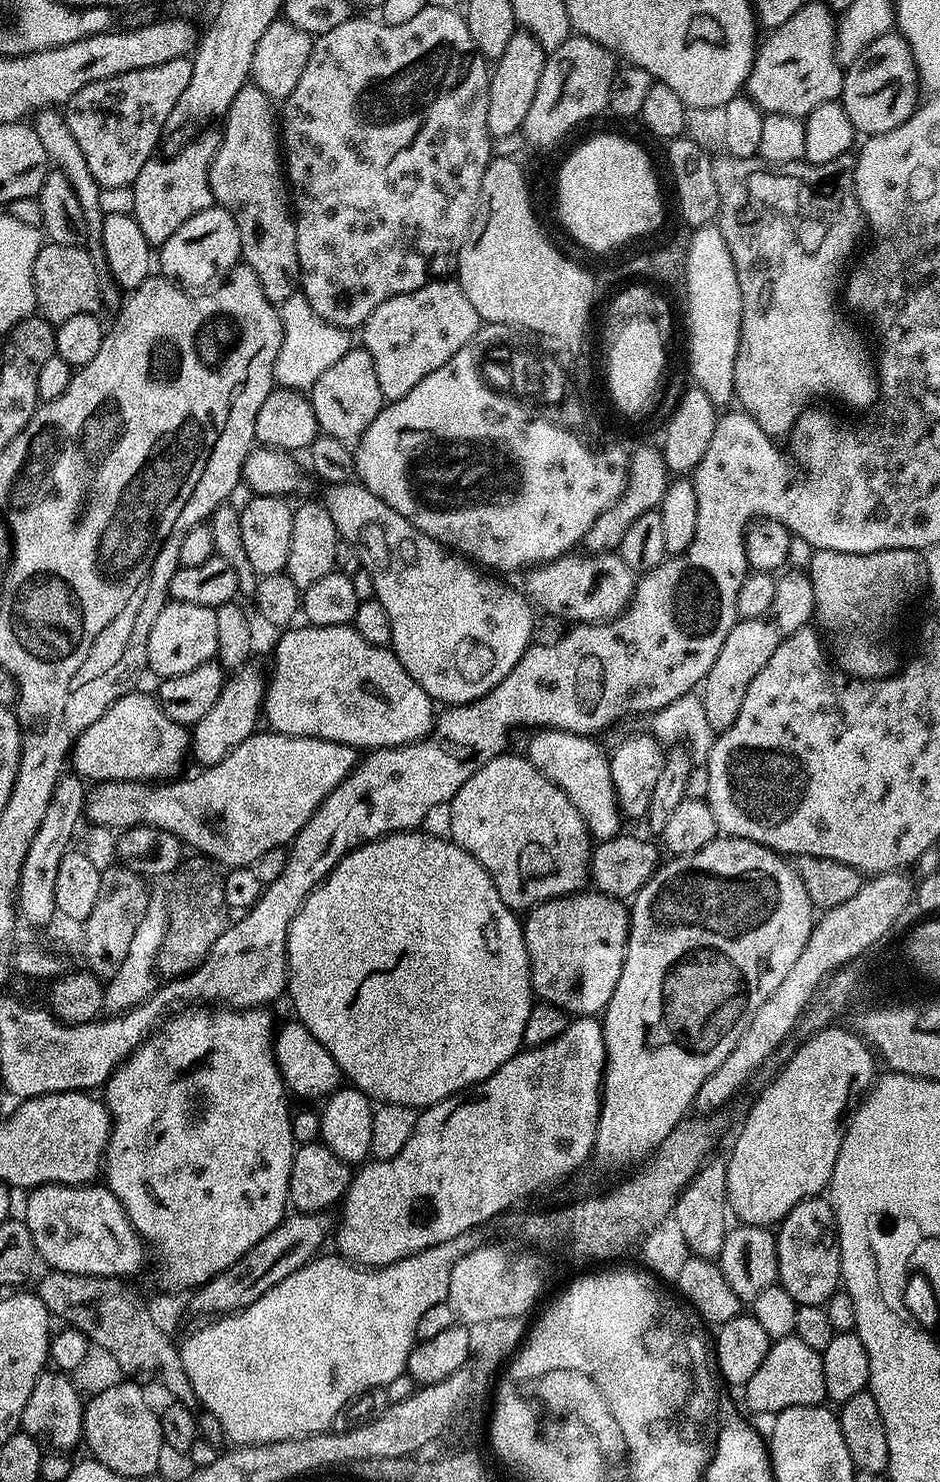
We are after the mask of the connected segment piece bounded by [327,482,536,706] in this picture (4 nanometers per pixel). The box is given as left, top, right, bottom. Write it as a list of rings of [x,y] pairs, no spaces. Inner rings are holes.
[[[334,484],[327,491],[332,496],[328,509],[339,539],[350,542],[350,546],[358,550],[360,567],[374,578],[375,599],[380,600],[382,606],[386,606],[386,614],[390,614],[390,647],[410,678],[414,678],[433,701],[440,703],[441,700],[444,706],[469,704],[494,690],[494,686],[514,670],[524,651],[533,643],[532,627],[536,620],[532,617],[534,608],[527,595],[519,587],[511,588],[495,580],[500,578],[485,574],[475,563],[418,530],[409,520],[402,518],[398,510],[370,494],[364,484]]]

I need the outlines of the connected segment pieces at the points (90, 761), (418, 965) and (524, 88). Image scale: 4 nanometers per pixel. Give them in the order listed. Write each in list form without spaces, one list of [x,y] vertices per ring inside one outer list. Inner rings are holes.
[[[133,690],[111,704],[106,714],[102,714],[98,722],[91,724],[76,739],[70,753],[70,768],[88,782],[156,782],[161,778],[175,777],[179,773],[176,771],[184,764],[184,755],[187,757],[189,752],[189,729],[166,718],[155,695],[148,693],[147,696],[144,692]]]
[[[413,830],[410,832],[394,832],[386,836],[381,836],[378,840],[371,840],[369,844],[362,844],[358,848],[347,852],[343,858],[334,866],[334,870],[321,882],[306,898],[306,902],[298,910],[298,914],[294,918],[294,922],[290,922],[290,930],[288,931],[288,983],[286,985],[287,999],[292,999],[292,1008],[295,1019],[306,1026],[306,1030],[310,1030],[310,1034],[314,1034],[314,1038],[318,1038],[318,1042],[322,1042],[322,1046],[326,1046],[326,1050],[330,1050],[330,1054],[334,1058],[334,1062],[340,1068],[341,1073],[345,1077],[348,1076],[353,1085],[365,1092],[373,1101],[383,1102],[385,1104],[405,1104],[417,1110],[423,1110],[429,1104],[437,1104],[446,1098],[455,1096],[457,1092],[464,1091],[465,1088],[472,1087],[473,1084],[480,1084],[486,1078],[490,1078],[490,1074],[494,1074],[506,1063],[510,1057],[515,1056],[521,1051],[524,1044],[524,1031],[526,1030],[526,1018],[530,1018],[530,1010],[534,1003],[534,993],[532,990],[532,979],[530,978],[530,966],[528,965],[528,955],[526,954],[526,942],[524,941],[524,930],[522,920],[513,909],[506,906],[506,902],[502,902],[502,898],[498,898],[498,890],[494,886],[494,882],[490,878],[490,874],[485,868],[472,857],[466,850],[462,850],[457,844],[452,843],[451,839],[440,836],[427,836],[424,830]]]
[[[518,30],[510,38],[502,58],[498,58],[490,68],[488,78],[488,105],[486,106],[486,126],[494,138],[512,136],[524,127],[524,119],[530,110],[530,102],[534,102],[534,94],[538,90],[538,78],[542,78],[542,70],[546,59],[546,49],[528,32]]]

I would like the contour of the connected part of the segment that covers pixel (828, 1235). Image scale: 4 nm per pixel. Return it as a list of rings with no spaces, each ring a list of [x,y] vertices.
[[[813,1198],[798,1202],[790,1214],[786,1214],[775,1229],[776,1245],[778,1246],[779,1285],[794,1298],[796,1305],[818,1304],[827,1305],[828,1300],[841,1287],[840,1278],[840,1239],[836,1229],[836,1219],[831,1203],[824,1198]]]

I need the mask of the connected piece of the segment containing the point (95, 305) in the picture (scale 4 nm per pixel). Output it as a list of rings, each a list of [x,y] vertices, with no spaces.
[[[41,243],[38,258],[34,258],[36,312],[54,326],[66,322],[66,318],[75,318],[77,314],[99,313],[102,308],[100,277],[101,273],[94,266],[87,247]]]

